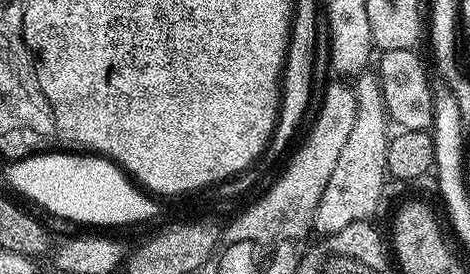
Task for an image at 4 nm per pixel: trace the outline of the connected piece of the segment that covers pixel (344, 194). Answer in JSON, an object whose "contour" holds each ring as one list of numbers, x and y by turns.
{"contour":[[371,72,361,73,353,89,357,100,357,116,353,120,353,130,349,132,349,140,345,140,345,148,341,148,341,156,337,156,333,176,329,176,329,184,325,184,325,192,321,192,321,200,315,209,313,226,318,233,320,230,320,235,323,236,341,232,341,228,354,222,374,219,375,209,383,198,383,178,388,177,389,119,387,109,383,106,383,93,378,77]]}

